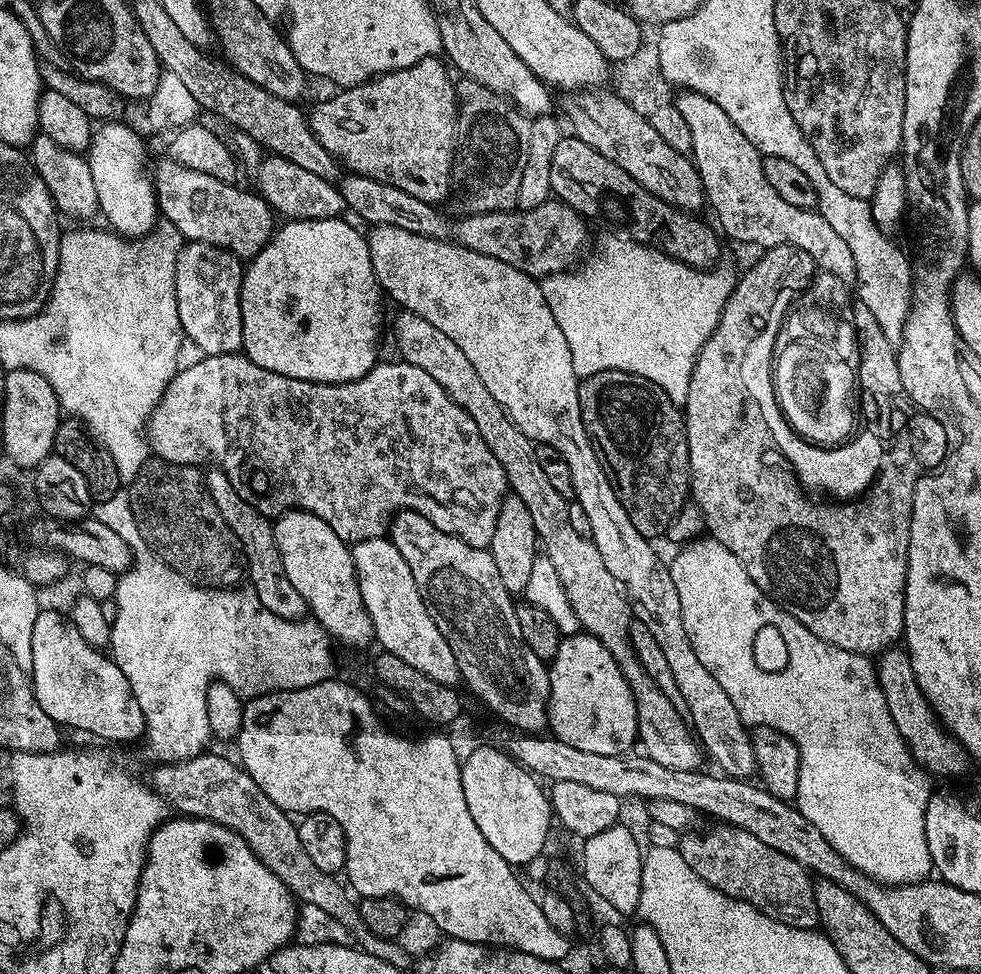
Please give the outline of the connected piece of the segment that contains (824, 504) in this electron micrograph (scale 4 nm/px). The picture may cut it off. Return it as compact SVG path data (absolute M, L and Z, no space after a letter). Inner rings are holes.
M789 244L774 246L763 253L764 256L757 264L748 268L748 273L737 279L735 288L732 289L730 298L722 310L722 318L710 334L706 346L696 359L694 374L690 378L690 394L686 394L686 402L682 406L684 425L686 426L686 438L690 450L690 470L692 471L691 499L704 512L704 522L711 539L722 542L742 566L746 566L746 574L754 578L754 582L760 589L781 608L785 608L791 616L798 618L806 630L818 634L826 642L838 646L842 650L859 652L861 654L879 654L895 645L904 634L904 591L906 590L906 578L908 577L908 547L910 546L910 522L912 521L912 499L916 484L921 478L920 460L928 464L932 460L932 448L943 449L946 444L944 425L934 416L927 414L917 415L916 428L912 428L912 412L914 405L908 399L906 390L902 386L902 378L898 374L898 362L896 361L897 349L882 334L878 322L874 322L874 314L865 304L857 303L853 307L853 316L860 328L860 340L864 340L864 389L869 398L874 401L874 422L870 426L870 438L861 438L852 444L852 448L844 448L844 452L812 452L812 448L804 448L800 440L788 436L788 428L784 428L784 420L780 420L780 412L776 412L776 404L772 404L772 390L768 388L768 372L758 374L750 370L750 364L768 364L769 358L748 358L748 350L752 346L752 340L748 340L748 306L756 308L758 304L748 304L748 296L768 296L768 284L778 278L794 278L806 274L814 274L817 271L816 263L806 254L806 250L798 250Z

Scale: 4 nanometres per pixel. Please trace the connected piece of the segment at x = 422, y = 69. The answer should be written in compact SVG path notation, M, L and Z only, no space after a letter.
M435 56L422 58L422 62L414 62L414 66L406 66L402 70L383 72L381 76L374 76L362 84L341 87L329 100L324 100L308 116L308 124L314 130L318 142L326 146L331 156L336 157L345 169L351 170L357 176L369 176L378 182L386 182L390 186L398 186L398 190L406 190L406 194L414 194L414 198L422 198L422 202L439 205L454 188L454 161L456 159L456 117L458 115L458 101L456 98L456 85L453 77L448 77L450 68L443 59Z

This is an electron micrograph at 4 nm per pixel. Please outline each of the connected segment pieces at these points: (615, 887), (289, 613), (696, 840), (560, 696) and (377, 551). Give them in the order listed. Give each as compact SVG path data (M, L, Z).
M618 822L613 828L602 830L602 834L587 837L583 844L583 883L587 887L589 884L614 911L635 913L640 906L644 869L642 847L640 848L639 842L636 841L635 834L624 825L624 822Z
M212 466L209 469L204 472L204 481L210 490L210 498L214 498L214 506L218 506L218 514L222 514L226 526L234 530L244 548L247 583L252 591L258 594L266 610L278 614L278 618L303 621L309 615L308 603L302 598L302 594L298 594L298 590L294 590L290 578L286 578L286 570L282 570L282 558L274 542L273 521L263 516L254 506L250 506L250 502L246 502L246 498L242 498L242 494L234 490L230 478L226 478L221 468Z
M716 826L713 832L700 831L681 835L678 850L682 858L686 858L686 866L690 866L702 882L736 900L745 900L768 916L795 928L816 928L819 925L814 880L807 868L786 854L778 854L778 850L766 846L766 842L741 828Z
M587 634L563 637L558 646L558 654L554 654L554 658L550 662L548 681L550 682L550 694L548 695L548 728L550 729L551 735L555 736L556 739L561 740L562 742L566 742L570 746L574 746L574 750L586 750L590 754L623 756L633 751L634 745L638 740L636 735L636 731L638 730L638 710L636 709L634 694L626 682L622 670L618 668L618 662L614 660L614 654L610 654L610 650L606 650L606 646L602 646L602 642L598 638L594 638Z
M379 536L355 541L351 550L358 590L374 626L375 643L380 643L379 647L385 652L398 654L398 658L414 666L414 670L422 670L426 678L434 678L434 682L443 684L459 685L461 678L454 650L450 650L450 642L442 638L442 630L434 626L434 618L430 618L426 602L418 590L418 582L414 582L414 574L410 574L406 558L398 554L398 546L394 546L392 539Z

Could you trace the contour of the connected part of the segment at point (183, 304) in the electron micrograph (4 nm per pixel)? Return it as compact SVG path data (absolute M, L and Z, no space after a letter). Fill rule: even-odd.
M197 240L187 241L176 256L176 301L180 311L180 325L184 327L184 335L197 348L197 353L204 356L221 356L236 354L244 347L242 342L242 306L240 291L244 281L245 265L241 257L230 250L219 248Z

